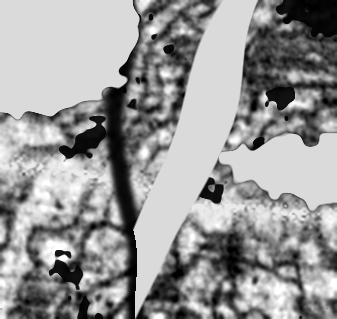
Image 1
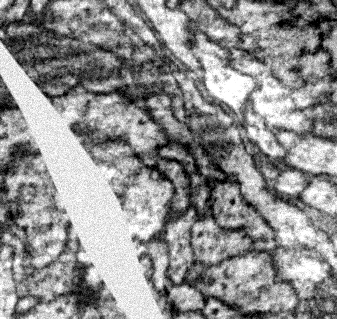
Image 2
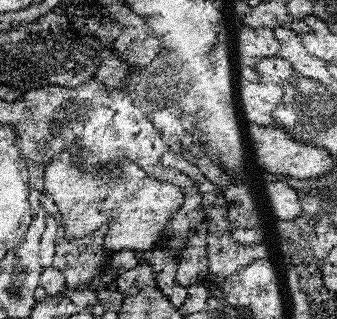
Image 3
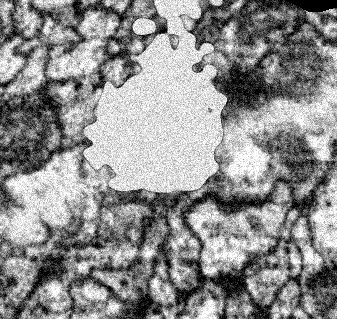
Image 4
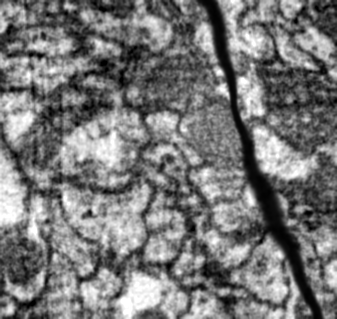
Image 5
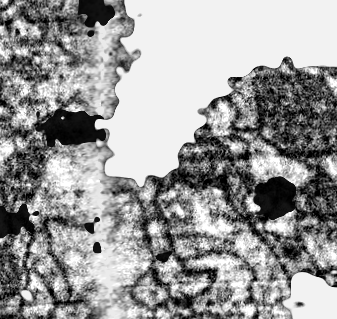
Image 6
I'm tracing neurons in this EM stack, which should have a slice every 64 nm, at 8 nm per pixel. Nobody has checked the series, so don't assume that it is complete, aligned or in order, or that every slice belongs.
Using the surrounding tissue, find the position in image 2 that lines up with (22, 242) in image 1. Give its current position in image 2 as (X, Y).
(333, 264)

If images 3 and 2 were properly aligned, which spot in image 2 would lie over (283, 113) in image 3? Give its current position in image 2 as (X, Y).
(301, 111)

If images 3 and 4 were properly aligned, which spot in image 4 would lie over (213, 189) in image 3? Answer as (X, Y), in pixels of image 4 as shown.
(151, 210)

